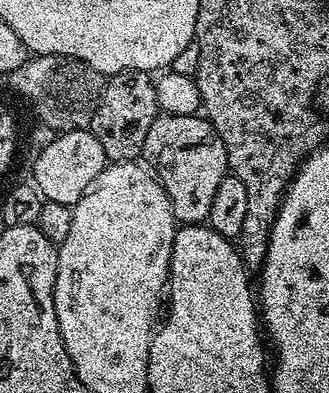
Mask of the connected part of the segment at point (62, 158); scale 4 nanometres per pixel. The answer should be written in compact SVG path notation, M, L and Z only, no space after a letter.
M92 129L58 133L37 154L33 162L32 185L46 202L76 206L79 199L89 191L93 182L105 171L107 159L103 144L93 135Z

